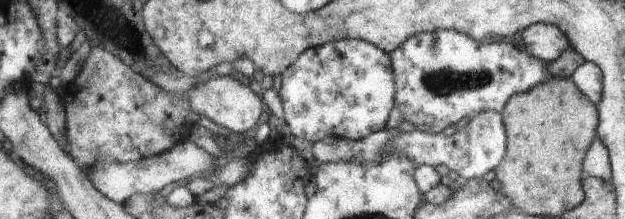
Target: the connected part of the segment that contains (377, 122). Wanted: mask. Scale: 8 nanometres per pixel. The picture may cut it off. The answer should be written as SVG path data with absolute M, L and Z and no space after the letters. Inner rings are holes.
M347 38L309 48L296 63L282 73L280 95L286 129L291 138L302 137L315 143L327 136L363 140L377 130L387 127L387 117L396 105L396 80L392 58L372 42Z

